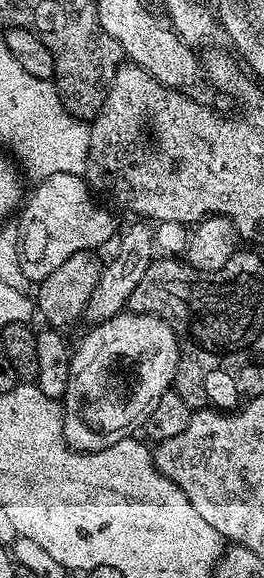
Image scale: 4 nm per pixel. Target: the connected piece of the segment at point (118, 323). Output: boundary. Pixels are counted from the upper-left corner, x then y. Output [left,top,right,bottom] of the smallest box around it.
[61,313,181,453]

